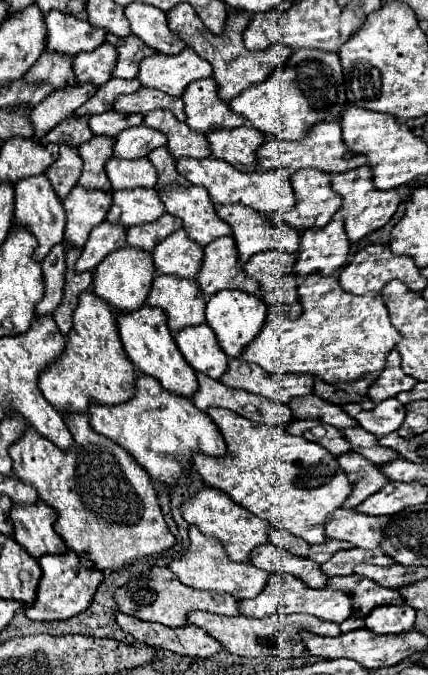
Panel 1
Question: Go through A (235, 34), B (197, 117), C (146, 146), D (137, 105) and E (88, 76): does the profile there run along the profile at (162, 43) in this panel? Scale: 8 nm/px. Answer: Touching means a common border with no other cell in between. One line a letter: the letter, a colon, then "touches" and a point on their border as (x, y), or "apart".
A: touches (172, 32)
B: apart
C: apart
D: apart
E: apart

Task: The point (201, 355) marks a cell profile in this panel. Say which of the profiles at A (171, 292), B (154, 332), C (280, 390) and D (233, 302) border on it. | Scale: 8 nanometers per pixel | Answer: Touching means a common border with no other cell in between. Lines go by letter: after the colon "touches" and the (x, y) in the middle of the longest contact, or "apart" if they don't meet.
A: touches (189, 326)
B: touches (182, 355)
C: touches (226, 369)
D: touches (217, 341)

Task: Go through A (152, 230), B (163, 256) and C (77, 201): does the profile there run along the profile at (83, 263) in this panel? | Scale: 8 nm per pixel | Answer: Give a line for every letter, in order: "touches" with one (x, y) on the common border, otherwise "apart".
A: touches (125, 237)
B: apart
C: touches (89, 233)

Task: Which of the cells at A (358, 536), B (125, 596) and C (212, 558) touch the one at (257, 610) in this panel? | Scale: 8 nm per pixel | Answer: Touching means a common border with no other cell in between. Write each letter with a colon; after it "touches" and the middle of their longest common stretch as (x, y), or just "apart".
A: apart
B: touches (238, 607)
C: touches (249, 598)

